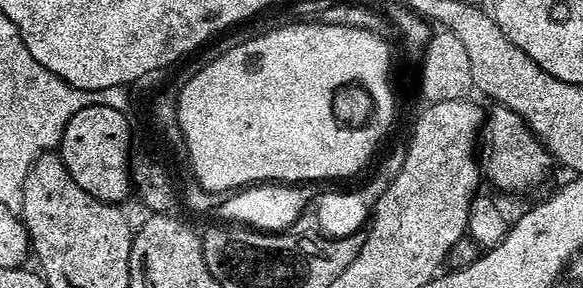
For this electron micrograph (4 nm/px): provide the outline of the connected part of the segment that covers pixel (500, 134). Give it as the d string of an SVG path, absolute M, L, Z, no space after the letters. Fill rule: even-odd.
M503 106L493 109L489 116L487 113L478 136L478 163L483 179L504 192L524 192L547 174L548 167L554 164L553 156L514 110Z

